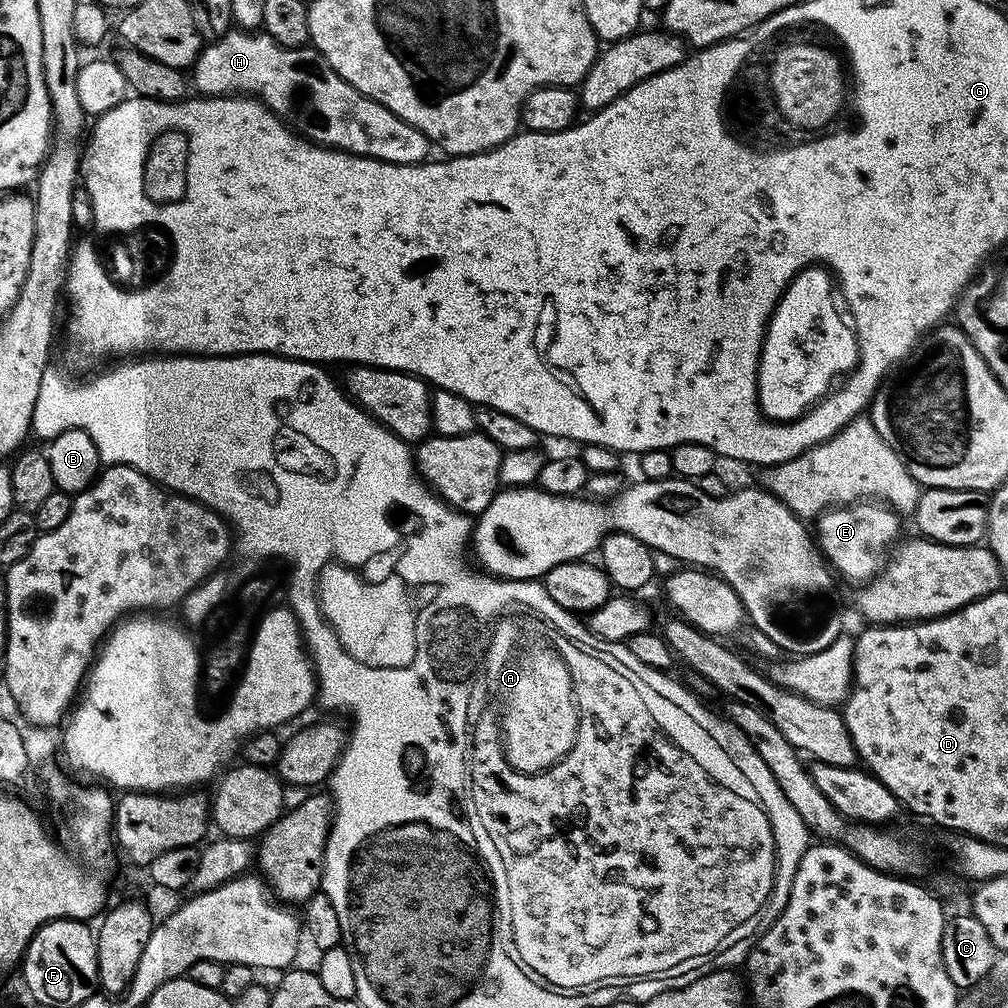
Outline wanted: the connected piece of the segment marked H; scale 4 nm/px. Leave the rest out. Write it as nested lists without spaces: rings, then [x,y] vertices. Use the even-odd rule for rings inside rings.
[[[233,30],[219,36],[217,40],[207,41],[201,47],[200,56],[190,69],[190,80],[195,91],[196,88],[200,91],[197,93],[201,97],[230,96],[239,90],[263,100],[268,109],[293,132],[314,144],[323,144],[325,148],[339,148],[342,152],[369,156],[375,160],[384,160],[388,164],[423,164],[429,159],[430,142],[417,128],[386,110],[386,106],[354,90],[354,86],[334,74],[331,66],[311,46],[284,48],[262,30]]]

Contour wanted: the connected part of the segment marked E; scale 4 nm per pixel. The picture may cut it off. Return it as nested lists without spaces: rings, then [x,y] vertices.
[[[857,502],[828,509],[815,521],[814,536],[825,561],[837,573],[840,571],[848,580],[868,582],[880,572],[890,549],[901,539],[900,523],[901,517],[883,502]]]

